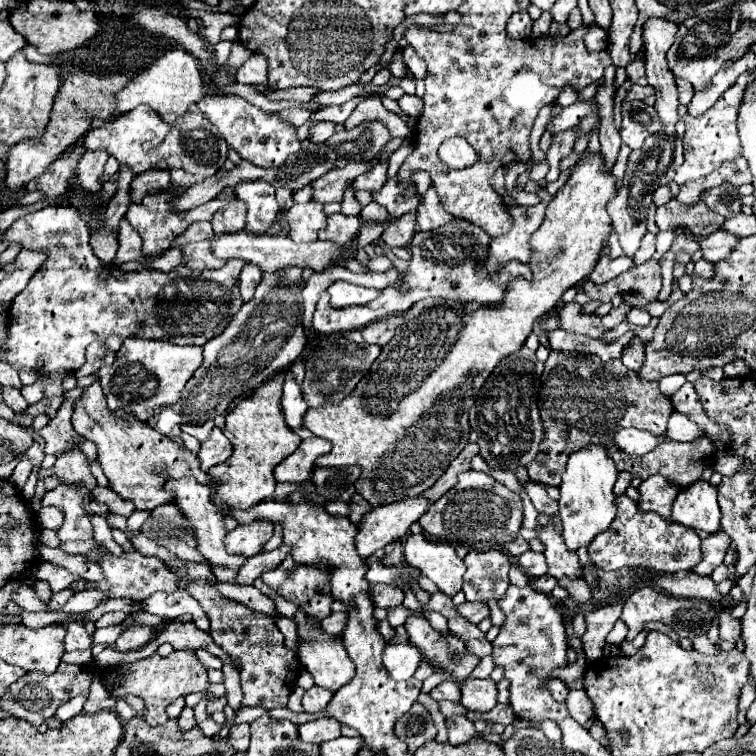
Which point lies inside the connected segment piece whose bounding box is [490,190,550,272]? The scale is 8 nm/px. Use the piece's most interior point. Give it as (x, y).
(513, 245)

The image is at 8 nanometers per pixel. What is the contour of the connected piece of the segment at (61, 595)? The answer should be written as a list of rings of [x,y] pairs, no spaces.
[[[66,588],[66,590],[62,590],[62,592],[58,592],[58,594],[52,594],[52,600],[48,602],[48,606],[56,612],[56,610],[60,610],[66,602],[68,602],[68,598],[72,596],[72,592]]]

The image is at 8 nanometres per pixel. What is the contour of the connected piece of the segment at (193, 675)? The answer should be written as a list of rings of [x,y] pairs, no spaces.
[[[174,650],[168,656],[160,656],[154,652],[148,658],[136,660],[132,664],[126,664],[128,672],[124,676],[116,676],[112,682],[112,696],[122,698],[126,694],[136,694],[146,702],[144,720],[152,726],[160,726],[168,720],[166,706],[172,704],[180,696],[188,696],[192,692],[204,692],[208,686],[208,674],[206,666],[200,662],[200,658],[194,654],[194,650]]]

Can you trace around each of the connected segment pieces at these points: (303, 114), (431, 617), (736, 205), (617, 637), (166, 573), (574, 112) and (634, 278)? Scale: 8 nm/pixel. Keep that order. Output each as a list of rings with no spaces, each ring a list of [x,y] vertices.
[[[292,108],[292,109],[275,112],[274,114],[280,116],[282,120],[292,122],[292,124],[294,124],[296,127],[299,127],[310,119],[312,113],[313,112],[309,110]]]
[[[424,612],[424,614],[426,614],[426,618],[428,618],[428,622],[432,624],[434,630],[438,630],[442,634],[448,634],[450,632],[448,626],[446,626],[446,618],[442,614],[436,614],[436,612]]]
[[[722,184],[722,186],[710,188],[700,196],[700,200],[710,210],[714,210],[716,214],[720,214],[724,218],[732,218],[732,216],[740,214],[740,210],[742,210],[738,188],[732,184]]]
[[[618,620],[616,624],[614,624],[614,628],[610,630],[610,634],[606,636],[606,642],[608,644],[620,644],[620,642],[624,642],[624,638],[626,638],[626,624],[622,622],[622,620]]]
[[[136,550],[122,552],[120,556],[114,556],[110,552],[96,554],[94,560],[100,564],[104,580],[94,582],[94,590],[104,592],[108,598],[130,598],[134,602],[146,600],[154,592],[174,592],[178,584],[178,576],[164,566],[164,562],[156,560],[154,556],[144,556]]]
[[[590,98],[590,102],[586,100],[578,100],[574,106],[570,108],[562,108],[558,116],[554,116],[548,124],[546,124],[546,130],[550,134],[556,134],[556,132],[562,132],[562,130],[570,130],[570,128],[576,128],[588,114],[592,112],[598,112],[596,108],[596,98]]]
[[[648,260],[642,266],[634,266],[628,272],[620,274],[618,278],[606,282],[606,284],[594,284],[590,280],[584,280],[578,290],[588,294],[592,300],[598,302],[610,302],[616,294],[628,294],[636,292],[642,294],[646,300],[654,302],[658,298],[658,292],[662,288],[662,276],[660,276],[660,264],[658,260]]]

